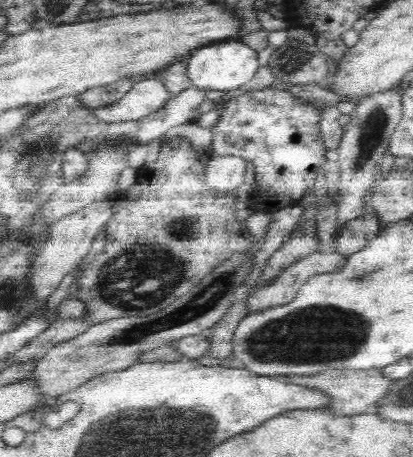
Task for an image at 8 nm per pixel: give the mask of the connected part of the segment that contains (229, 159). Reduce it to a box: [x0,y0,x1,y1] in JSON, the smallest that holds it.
[206,156,246,191]

